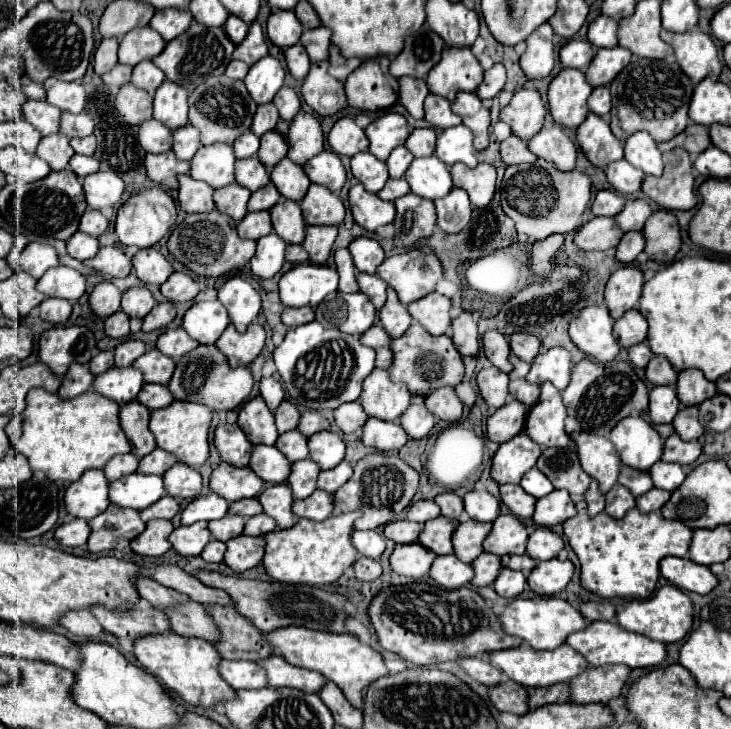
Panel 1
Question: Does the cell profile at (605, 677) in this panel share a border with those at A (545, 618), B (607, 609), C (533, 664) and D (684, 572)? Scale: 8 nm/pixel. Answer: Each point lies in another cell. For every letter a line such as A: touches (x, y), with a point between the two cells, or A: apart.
A: apart
B: apart
C: touches (579, 674)
D: apart

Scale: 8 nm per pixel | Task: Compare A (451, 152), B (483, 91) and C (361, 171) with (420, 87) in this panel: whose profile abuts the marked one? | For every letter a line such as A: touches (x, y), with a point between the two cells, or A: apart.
A: apart
B: apart
C: apart

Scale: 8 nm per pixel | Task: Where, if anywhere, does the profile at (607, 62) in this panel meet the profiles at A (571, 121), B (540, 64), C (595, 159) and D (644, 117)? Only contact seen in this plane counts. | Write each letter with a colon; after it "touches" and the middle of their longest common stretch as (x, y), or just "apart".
A: touches (587, 80)
B: apart
C: apart
D: touches (620, 73)

